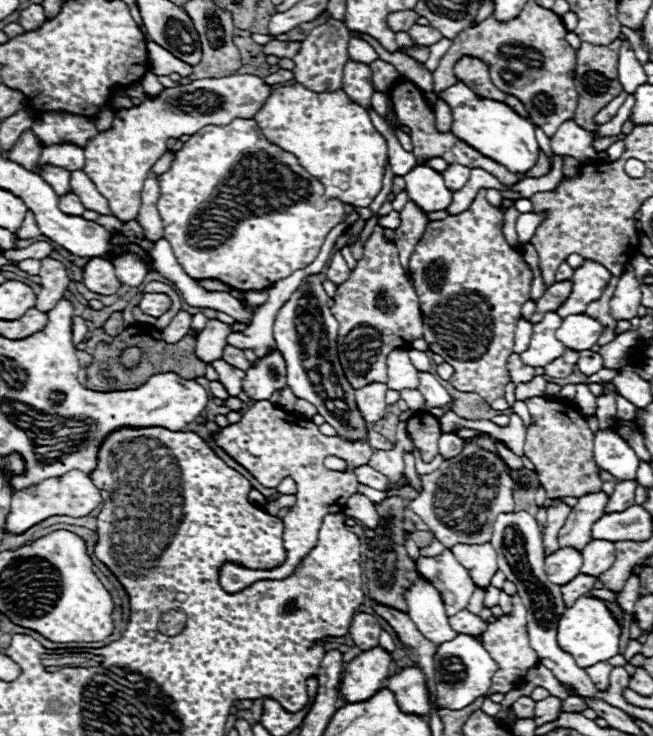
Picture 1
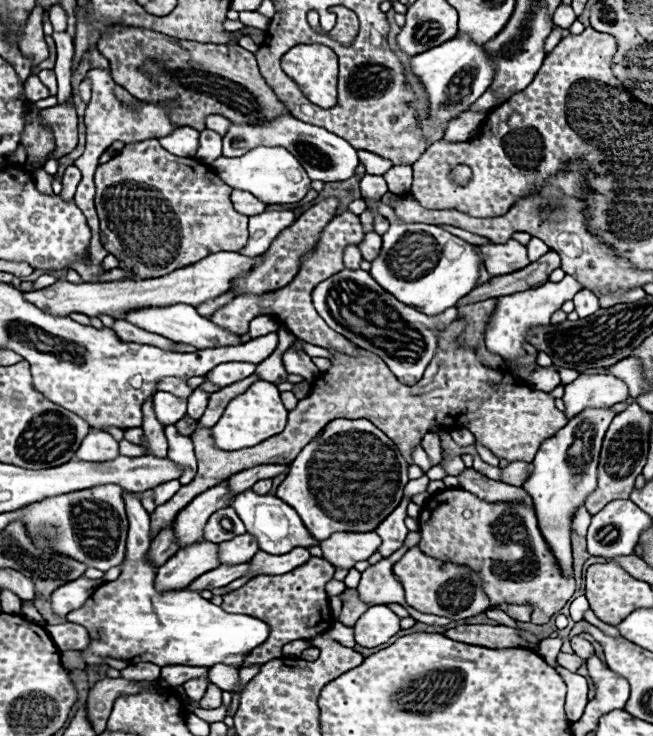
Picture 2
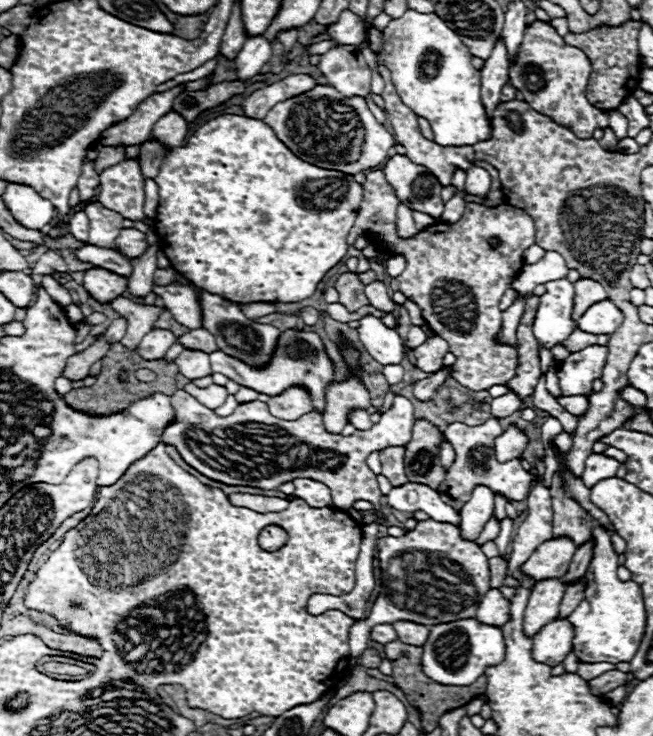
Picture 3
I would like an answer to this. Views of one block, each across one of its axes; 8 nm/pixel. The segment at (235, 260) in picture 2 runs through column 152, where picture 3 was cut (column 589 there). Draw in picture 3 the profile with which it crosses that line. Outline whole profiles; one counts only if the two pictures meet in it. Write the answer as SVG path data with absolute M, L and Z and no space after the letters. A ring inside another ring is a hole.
M580 278L578 282L574 282L574 320L578 320L594 302L600 302L602 298L608 298L606 290L602 288L602 284L598 284L596 280L590 278Z

